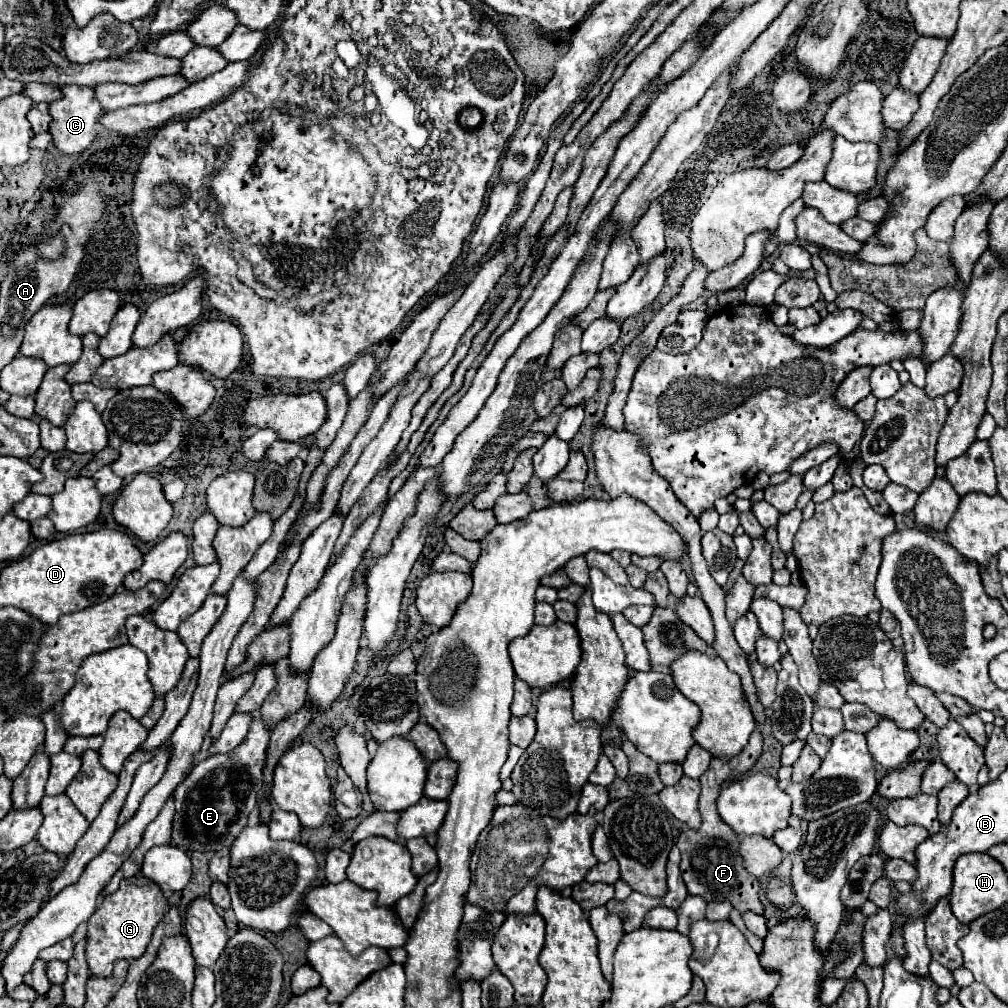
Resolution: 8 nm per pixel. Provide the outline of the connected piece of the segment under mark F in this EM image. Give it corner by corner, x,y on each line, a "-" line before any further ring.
756,729
750,735
750,741
748,741
746,749
742,749
742,753
738,757
734,757
734,761
712,759
710,769
700,777
702,793
700,793
698,811
702,815
702,827
682,831
680,837
678,837
678,843
676,843
680,853
682,853
680,871
682,871
682,879
688,887
688,893
702,897
706,903
726,899
740,913
746,913
746,911
764,913
764,903
760,901
762,887
760,887
760,881
746,871
744,859
740,855
740,839
734,833
734,829
730,829
730,825
726,825
722,821
722,817
718,815
716,799
718,799
718,793
720,793
722,785
738,779
740,775
746,775
754,767
754,763
758,761
760,753
762,753
762,735

